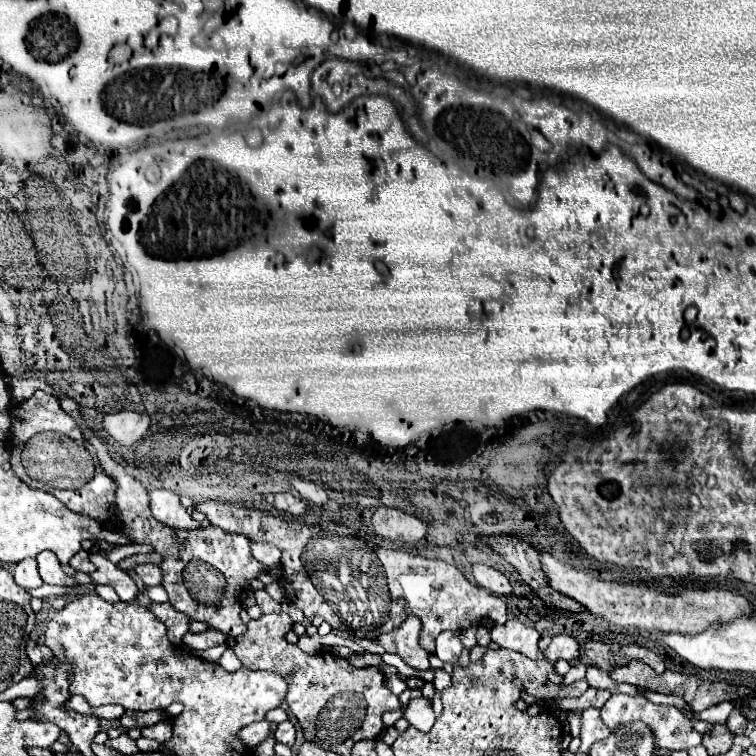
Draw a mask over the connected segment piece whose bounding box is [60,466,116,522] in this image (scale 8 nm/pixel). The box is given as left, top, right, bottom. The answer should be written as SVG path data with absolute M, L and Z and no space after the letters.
M96 466L96 474L88 484L74 490L72 496L64 496L60 500L72 512L84 514L98 522L114 522L114 490L114 480L100 466Z

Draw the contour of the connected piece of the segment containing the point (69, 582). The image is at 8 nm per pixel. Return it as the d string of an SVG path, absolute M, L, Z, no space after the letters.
M48 550L40 552L36 556L36 560L38 560L40 576L46 584L58 584L58 586L74 586L76 584L76 580L62 570L58 558L52 552L48 552Z

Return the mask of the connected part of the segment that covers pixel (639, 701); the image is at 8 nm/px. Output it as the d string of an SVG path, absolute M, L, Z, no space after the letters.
M612 694L612 698L604 704L602 712L602 720L608 728L618 728L620 724L630 724L636 720L642 720L650 726L650 730L654 732L654 742L658 748L668 748L668 750L686 750L690 746L698 746L702 742L702 734L692 730L688 718L672 706L660 706L660 704L652 704L650 700L646 700L644 696L626 696L626 694Z

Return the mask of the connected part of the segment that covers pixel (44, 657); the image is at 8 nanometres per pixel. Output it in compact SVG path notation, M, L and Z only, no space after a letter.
M28 642L26 650L28 650L28 658L32 660L32 664L50 662L50 656L52 656L52 652L46 648L46 644L40 644L40 642Z

